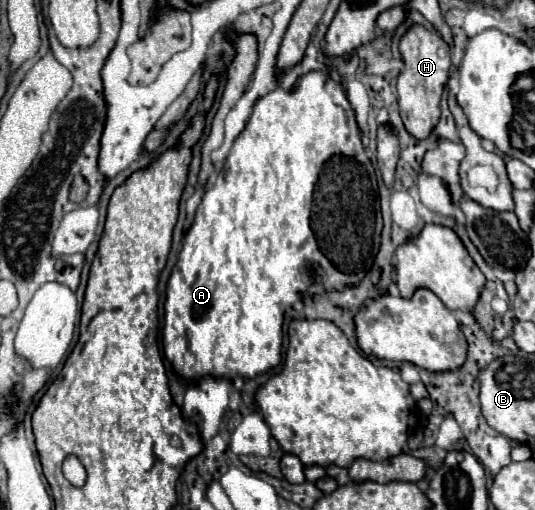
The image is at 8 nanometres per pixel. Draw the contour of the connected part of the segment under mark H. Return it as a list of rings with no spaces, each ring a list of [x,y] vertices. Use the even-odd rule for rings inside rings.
[[[416,24],[402,36],[400,54],[406,64],[406,68],[404,68],[404,72],[400,72],[398,84],[396,84],[400,118],[412,138],[424,140],[430,136],[430,132],[434,130],[434,126],[440,120],[440,98],[442,98],[444,86],[450,78],[450,48],[438,32],[430,32],[430,30],[422,28],[420,24]]]

